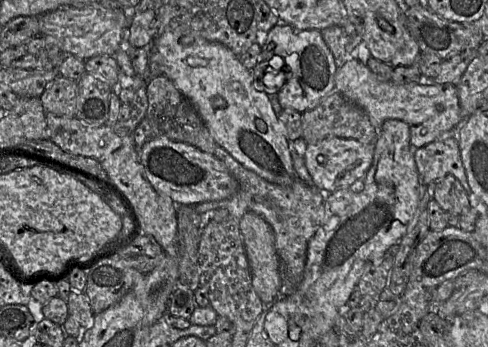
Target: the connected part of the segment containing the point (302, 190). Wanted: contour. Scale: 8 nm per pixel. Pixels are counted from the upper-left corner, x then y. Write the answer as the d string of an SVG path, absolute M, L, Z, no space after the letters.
M216 146L213 155L225 165L235 178L238 190L230 198L196 204L193 206L195 211L201 215L211 210L224 208L228 210L229 218L233 218L238 222L247 212L255 213L263 218L273 230L275 246L280 258L280 275L283 281L280 294L287 292L288 288L298 286L304 272L308 243L324 218L324 192L306 185L299 178L295 179L289 186L270 183L246 169L220 146Z

